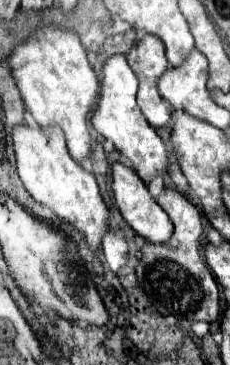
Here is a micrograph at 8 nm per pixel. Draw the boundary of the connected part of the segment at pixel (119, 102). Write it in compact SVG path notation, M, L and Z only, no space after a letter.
M120 54L108 58L108 62L104 64L104 78L102 78L98 108L94 108L94 114L92 114L92 126L106 140L110 140L116 146L116 150L126 158L126 162L132 166L132 170L146 184L150 184L150 180L154 180L156 176L168 178L168 154L162 138L142 116L136 104L136 92L138 92L138 76L134 76L134 70L130 70L126 58Z

